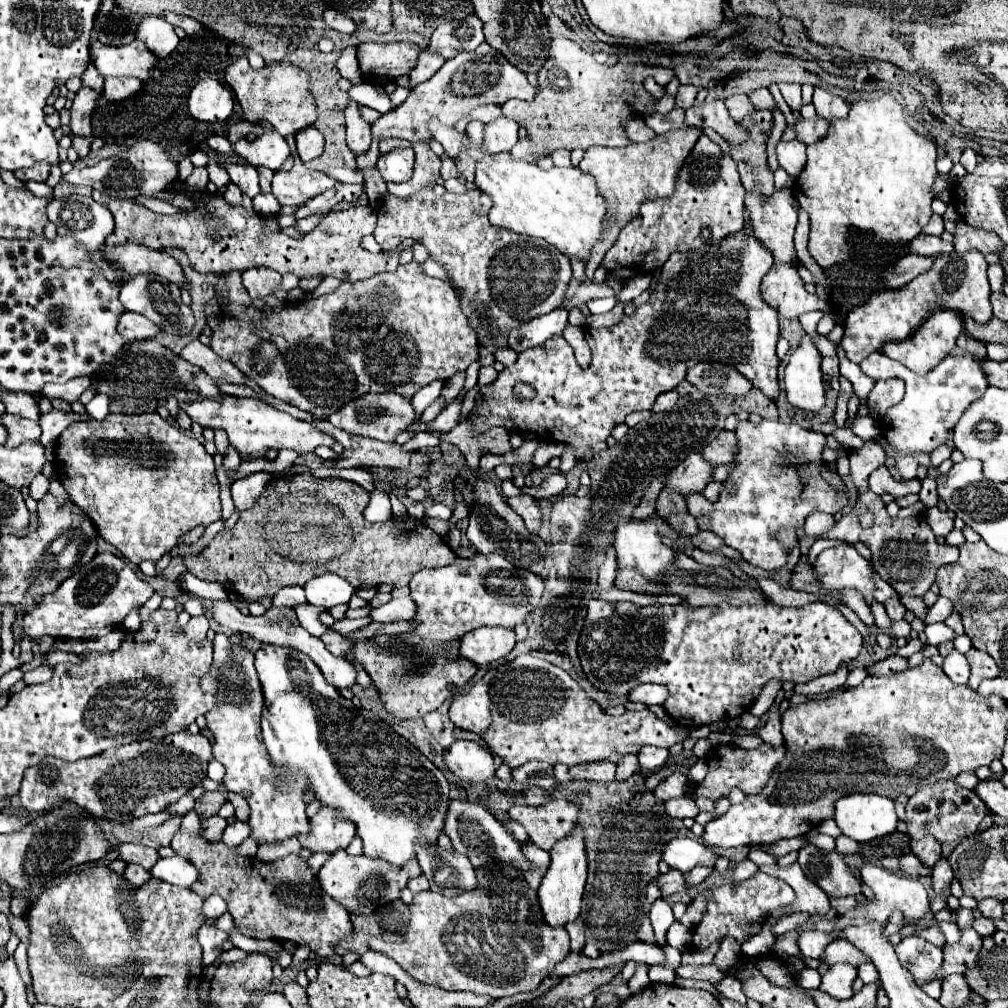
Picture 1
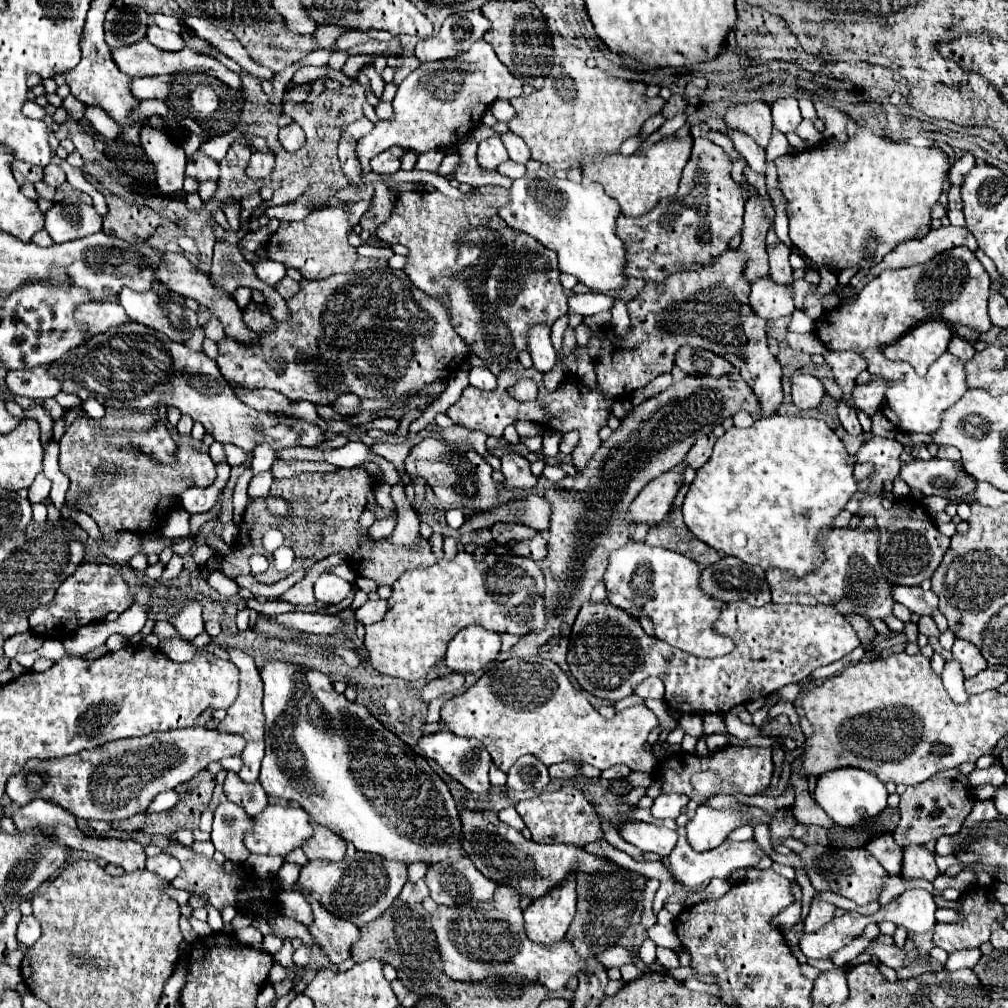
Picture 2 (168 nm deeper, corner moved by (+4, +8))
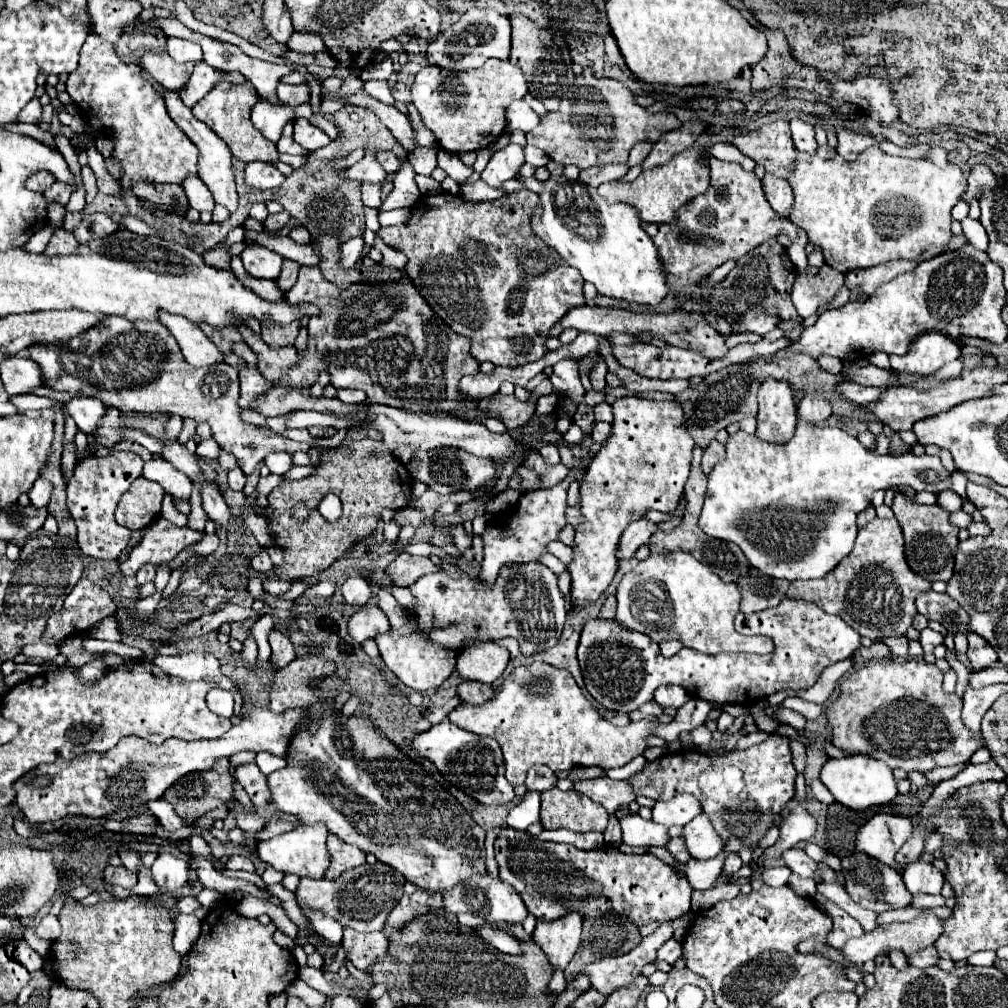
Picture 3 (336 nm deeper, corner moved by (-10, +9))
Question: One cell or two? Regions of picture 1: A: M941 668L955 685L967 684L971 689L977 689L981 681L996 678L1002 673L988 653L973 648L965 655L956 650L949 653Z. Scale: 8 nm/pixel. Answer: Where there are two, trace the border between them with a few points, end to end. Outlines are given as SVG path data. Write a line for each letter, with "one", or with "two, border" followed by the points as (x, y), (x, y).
A: two, border (965, 655), (970, 669), (967, 684)

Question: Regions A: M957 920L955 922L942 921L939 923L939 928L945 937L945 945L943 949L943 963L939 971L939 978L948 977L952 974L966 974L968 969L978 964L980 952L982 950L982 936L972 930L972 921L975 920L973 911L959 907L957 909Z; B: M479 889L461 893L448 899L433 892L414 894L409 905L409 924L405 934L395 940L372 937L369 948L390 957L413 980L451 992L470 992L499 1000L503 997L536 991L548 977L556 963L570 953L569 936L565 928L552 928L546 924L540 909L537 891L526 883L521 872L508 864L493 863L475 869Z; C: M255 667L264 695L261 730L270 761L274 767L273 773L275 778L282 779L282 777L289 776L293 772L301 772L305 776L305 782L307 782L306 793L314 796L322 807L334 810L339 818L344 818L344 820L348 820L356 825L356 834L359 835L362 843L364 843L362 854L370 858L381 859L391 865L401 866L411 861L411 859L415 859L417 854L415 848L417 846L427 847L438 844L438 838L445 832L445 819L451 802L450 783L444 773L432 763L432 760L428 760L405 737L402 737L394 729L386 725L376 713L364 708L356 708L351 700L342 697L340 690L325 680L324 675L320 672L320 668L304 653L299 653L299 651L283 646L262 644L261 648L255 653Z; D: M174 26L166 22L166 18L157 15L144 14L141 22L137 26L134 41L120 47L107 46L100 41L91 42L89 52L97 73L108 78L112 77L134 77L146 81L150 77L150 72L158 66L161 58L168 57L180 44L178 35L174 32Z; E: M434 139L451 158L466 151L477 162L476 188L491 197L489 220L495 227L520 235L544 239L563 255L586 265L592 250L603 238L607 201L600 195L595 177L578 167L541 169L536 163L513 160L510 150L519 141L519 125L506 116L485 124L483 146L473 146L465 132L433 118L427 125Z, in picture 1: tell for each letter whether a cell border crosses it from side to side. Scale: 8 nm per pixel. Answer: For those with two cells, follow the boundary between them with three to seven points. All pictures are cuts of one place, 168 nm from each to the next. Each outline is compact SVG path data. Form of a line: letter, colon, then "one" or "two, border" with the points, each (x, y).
A: two, border (955, 922), (960, 933), (959, 939), (951, 944), (945, 944)
B: one
C: one
D: two, border (134, 38), (141, 40), (160, 58)
E: two, border (482, 146), (483, 150), (489, 155), (505, 151), (509, 152)

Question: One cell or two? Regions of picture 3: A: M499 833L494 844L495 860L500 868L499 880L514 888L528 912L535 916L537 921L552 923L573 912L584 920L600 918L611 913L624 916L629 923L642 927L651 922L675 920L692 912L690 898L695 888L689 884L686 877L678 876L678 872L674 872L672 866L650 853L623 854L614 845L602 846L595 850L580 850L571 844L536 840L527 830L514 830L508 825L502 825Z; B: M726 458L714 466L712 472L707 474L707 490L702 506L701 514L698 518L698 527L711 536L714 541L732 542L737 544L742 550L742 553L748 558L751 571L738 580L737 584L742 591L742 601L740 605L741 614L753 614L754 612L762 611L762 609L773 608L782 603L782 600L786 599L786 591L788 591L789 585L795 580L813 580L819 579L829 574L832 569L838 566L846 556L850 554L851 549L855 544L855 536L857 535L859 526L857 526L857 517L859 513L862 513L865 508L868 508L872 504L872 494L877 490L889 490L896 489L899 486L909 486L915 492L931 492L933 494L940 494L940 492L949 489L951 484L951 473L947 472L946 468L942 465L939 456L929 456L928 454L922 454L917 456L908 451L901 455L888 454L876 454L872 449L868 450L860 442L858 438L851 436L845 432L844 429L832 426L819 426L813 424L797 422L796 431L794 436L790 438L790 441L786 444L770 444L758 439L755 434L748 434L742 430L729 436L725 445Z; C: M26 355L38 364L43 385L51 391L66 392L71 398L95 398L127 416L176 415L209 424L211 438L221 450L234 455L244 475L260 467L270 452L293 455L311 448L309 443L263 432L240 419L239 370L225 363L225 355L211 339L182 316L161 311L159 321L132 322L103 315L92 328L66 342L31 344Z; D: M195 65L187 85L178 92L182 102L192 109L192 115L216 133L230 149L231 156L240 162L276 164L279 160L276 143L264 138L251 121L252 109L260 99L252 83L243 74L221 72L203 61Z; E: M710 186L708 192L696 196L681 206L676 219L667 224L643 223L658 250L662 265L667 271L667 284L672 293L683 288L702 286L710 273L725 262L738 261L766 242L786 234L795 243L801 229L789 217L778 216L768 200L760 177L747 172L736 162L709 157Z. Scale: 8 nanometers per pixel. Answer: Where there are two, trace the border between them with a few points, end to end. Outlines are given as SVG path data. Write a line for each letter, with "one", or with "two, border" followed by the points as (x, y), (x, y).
A: one
B: two, border (751, 567), (767, 576), (782, 578), (790, 582)
C: two, border (159, 320), (177, 342), (182, 355), (192, 365), (203, 366), (221, 361), (224, 362)
D: two, border (246, 81), (233, 83), (220, 79), (191, 108)
E: one

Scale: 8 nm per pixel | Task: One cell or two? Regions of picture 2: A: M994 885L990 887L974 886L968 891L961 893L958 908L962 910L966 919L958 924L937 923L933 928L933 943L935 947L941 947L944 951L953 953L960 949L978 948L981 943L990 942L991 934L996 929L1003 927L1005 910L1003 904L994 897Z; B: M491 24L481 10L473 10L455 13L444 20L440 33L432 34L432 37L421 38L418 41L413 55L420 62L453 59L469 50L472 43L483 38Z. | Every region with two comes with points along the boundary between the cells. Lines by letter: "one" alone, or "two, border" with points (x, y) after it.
A: one
B: one

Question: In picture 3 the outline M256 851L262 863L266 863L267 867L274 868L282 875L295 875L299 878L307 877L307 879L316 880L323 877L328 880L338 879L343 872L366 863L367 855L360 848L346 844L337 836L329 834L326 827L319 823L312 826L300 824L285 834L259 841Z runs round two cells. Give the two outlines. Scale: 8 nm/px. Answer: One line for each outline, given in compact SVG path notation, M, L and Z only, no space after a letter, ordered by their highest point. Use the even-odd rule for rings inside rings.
M323 824L316 825L299 825L294 830L279 834L268 840L259 841L257 843L257 853L266 863L267 867L274 868L282 875L295 875L299 878L307 877L307 879L322 879L325 872L329 871L331 858L327 849L327 836L329 832Z
M333 834L327 836L327 849L331 858L329 871L325 872L325 878L328 880L338 879L343 872L366 863L367 854L364 851L356 846L346 844Z

